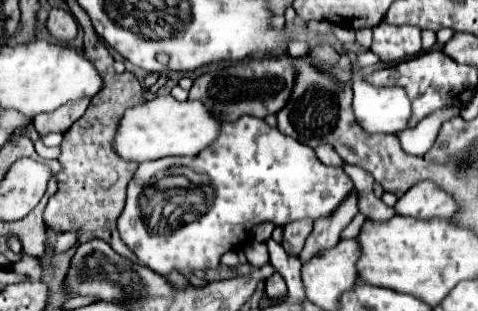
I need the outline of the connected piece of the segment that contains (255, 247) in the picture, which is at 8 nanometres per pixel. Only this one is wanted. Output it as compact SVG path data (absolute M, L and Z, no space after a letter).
M251 241L245 245L245 255L247 255L247 261L253 265L253 267L263 267L265 263L269 263L269 253L267 253L267 245L265 243L259 243L259 241Z

